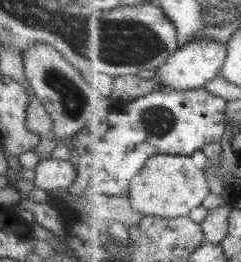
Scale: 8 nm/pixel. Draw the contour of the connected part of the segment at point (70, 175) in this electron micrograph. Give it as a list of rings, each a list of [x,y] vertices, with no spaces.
[[[60,153],[39,160],[33,172],[33,186],[50,193],[67,189],[75,180],[75,167]]]

